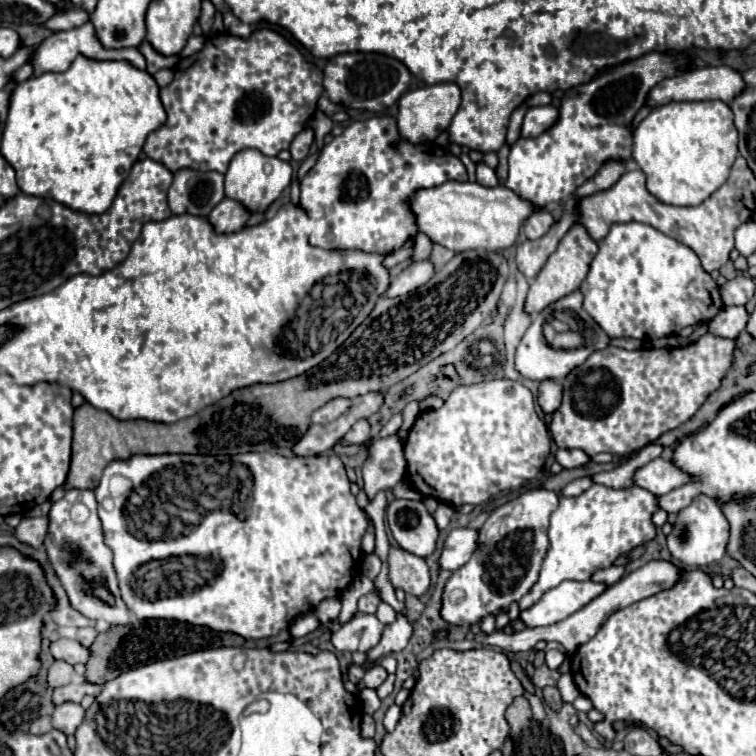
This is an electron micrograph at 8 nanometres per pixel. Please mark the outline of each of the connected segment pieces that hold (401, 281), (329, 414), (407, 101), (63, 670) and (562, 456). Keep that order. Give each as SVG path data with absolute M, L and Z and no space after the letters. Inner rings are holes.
M430 259L416 261L408 269L404 269L398 277L392 279L392 287L386 291L386 295L388 297L406 295L406 293L422 287L424 283L428 283L432 279L432 275L434 275L434 265Z
M332 399L324 407L320 407L318 411L312 413L312 423L322 423L322 425L330 423L330 421L338 419L340 415L344 415L350 405L352 405L350 399Z
M436 83L414 91L406 91L398 101L398 115L396 115L398 131L410 143L434 141L440 131L450 127L458 107L460 107L460 89L456 83Z
M54 661L52 667L48 669L48 685L50 687L62 687L72 681L74 667L64 663L64 661Z
M558 449L556 461L558 461L564 469L574 469L574 467L586 465L586 463L590 461L590 457L588 457L584 451L580 451L580 449L572 449L572 451L568 451L568 449Z

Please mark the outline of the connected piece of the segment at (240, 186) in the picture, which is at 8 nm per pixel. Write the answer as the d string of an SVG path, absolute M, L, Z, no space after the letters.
M242 149L234 155L226 171L226 197L242 201L252 211L264 211L280 197L280 193L290 185L290 181L292 167L288 161L280 161L278 157L266 157L256 149Z

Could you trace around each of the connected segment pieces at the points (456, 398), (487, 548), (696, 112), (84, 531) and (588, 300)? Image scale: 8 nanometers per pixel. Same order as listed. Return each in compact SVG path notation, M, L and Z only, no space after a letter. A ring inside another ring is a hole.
M512 379L478 383L472 387L458 387L448 401L434 411L424 411L416 417L404 445L404 457L412 487L422 495L436 497L448 505L480 505L490 501L500 491L520 489L524 483L536 479L550 453L550 435L546 425L534 411L534 395Z
M530 489L522 495L518 495L514 501L498 507L492 511L492 515L486 519L484 527L480 529L480 541L478 549L472 555L472 559L454 571L450 581L444 589L444 603L442 603L442 617L452 625L472 625L480 619L484 619L488 613L498 613L500 609L508 609L512 601L522 599L530 591L530 587L538 579L540 563L544 559L544 551L548 549L548 521L550 515L558 507L558 495L548 489Z
M672 101L654 107L634 131L632 159L646 173L648 191L668 205L700 205L726 179L738 157L738 131L724 101Z
M68 489L66 495L56 501L48 513L50 529L46 537L48 559L52 561L62 585L68 591L70 603L76 611L90 619L102 619L110 625L126 625L130 621L128 607L124 605L116 573L112 567L112 551L102 539L102 527L96 513L94 491ZM82 509L82 513L80 513Z
M614 223L604 239L598 241L598 253L590 265L586 281L580 285L584 309L608 333L608 337L632 337L652 341L666 335L678 335L688 325L714 319L724 307L718 283L700 265L698 255L684 243L660 233L646 223Z

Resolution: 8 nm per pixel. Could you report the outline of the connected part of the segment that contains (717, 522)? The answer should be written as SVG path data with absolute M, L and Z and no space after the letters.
M698 495L694 501L684 507L682 511L676 513L672 531L666 535L666 545L668 551L674 559L682 561L688 567L704 567L710 563L716 563L724 557L726 553L726 543L728 543L728 521L720 509L720 505L708 497L708 495Z

